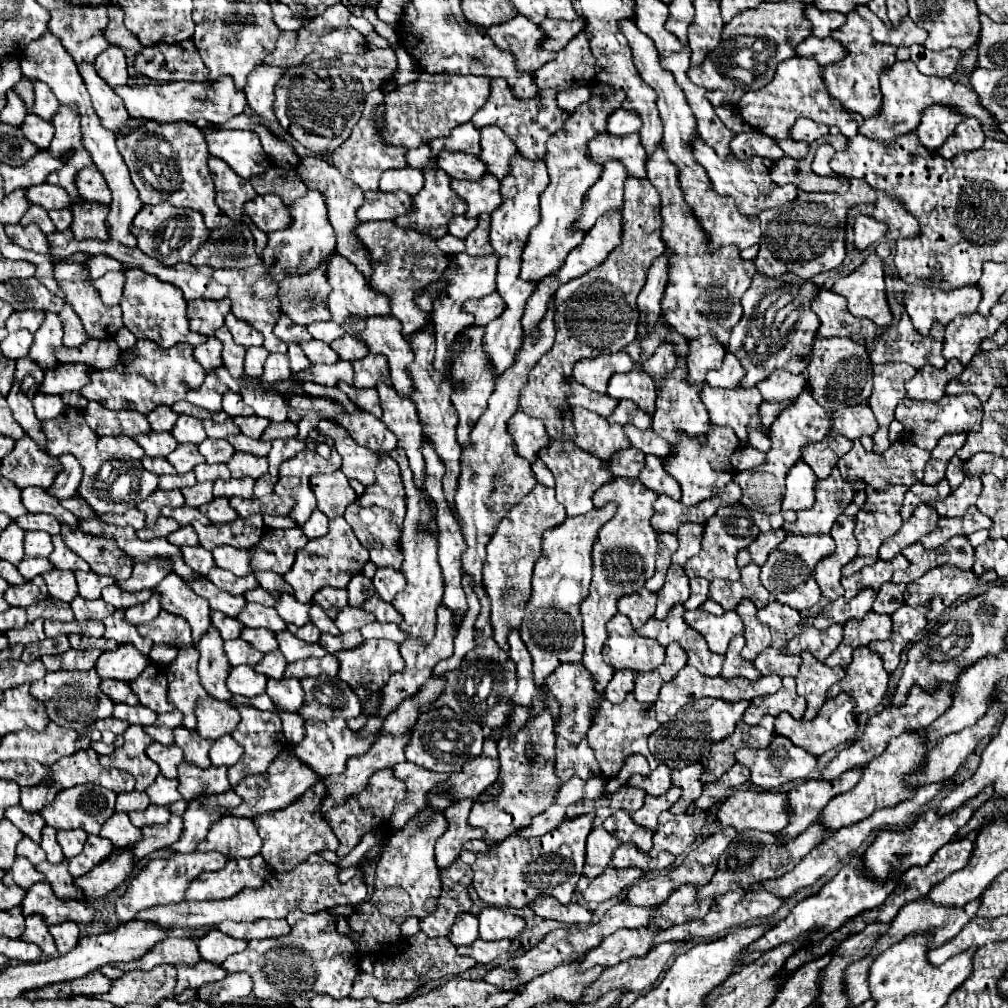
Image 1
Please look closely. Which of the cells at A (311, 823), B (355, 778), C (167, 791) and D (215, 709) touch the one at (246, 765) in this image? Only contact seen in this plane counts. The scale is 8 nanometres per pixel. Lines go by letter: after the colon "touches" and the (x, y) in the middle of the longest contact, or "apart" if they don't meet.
A: apart
B: apart
C: apart
D: touches (238, 721)

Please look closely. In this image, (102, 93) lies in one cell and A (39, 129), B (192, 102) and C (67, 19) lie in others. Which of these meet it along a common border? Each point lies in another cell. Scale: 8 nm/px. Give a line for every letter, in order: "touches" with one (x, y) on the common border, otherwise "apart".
A: apart
B: touches (122, 102)
C: touches (85, 62)

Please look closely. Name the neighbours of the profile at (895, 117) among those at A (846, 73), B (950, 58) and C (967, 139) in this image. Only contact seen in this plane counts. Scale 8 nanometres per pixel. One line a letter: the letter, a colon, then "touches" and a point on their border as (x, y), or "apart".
A: touches (880, 91)
B: touches (924, 72)
C: touches (975, 119)

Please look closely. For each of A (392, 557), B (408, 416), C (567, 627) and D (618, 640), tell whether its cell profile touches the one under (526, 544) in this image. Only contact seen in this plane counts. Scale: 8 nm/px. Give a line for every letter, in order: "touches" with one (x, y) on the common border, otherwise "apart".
A: apart
B: apart
C: touches (533, 567)
D: apart

